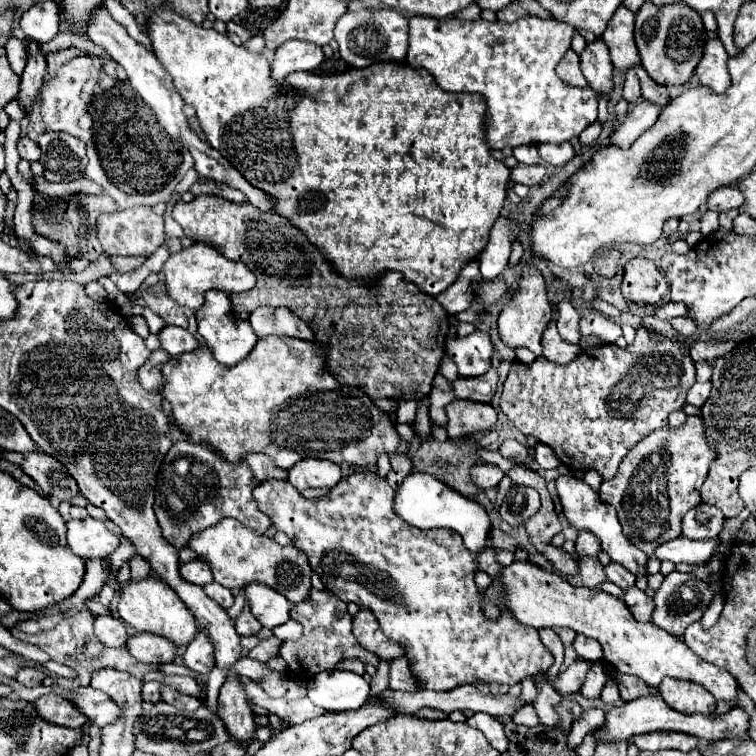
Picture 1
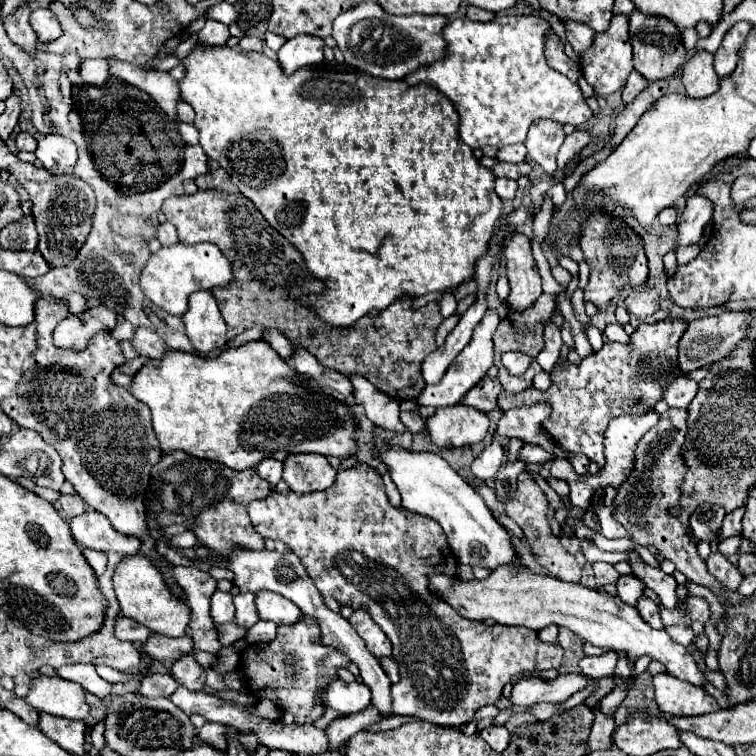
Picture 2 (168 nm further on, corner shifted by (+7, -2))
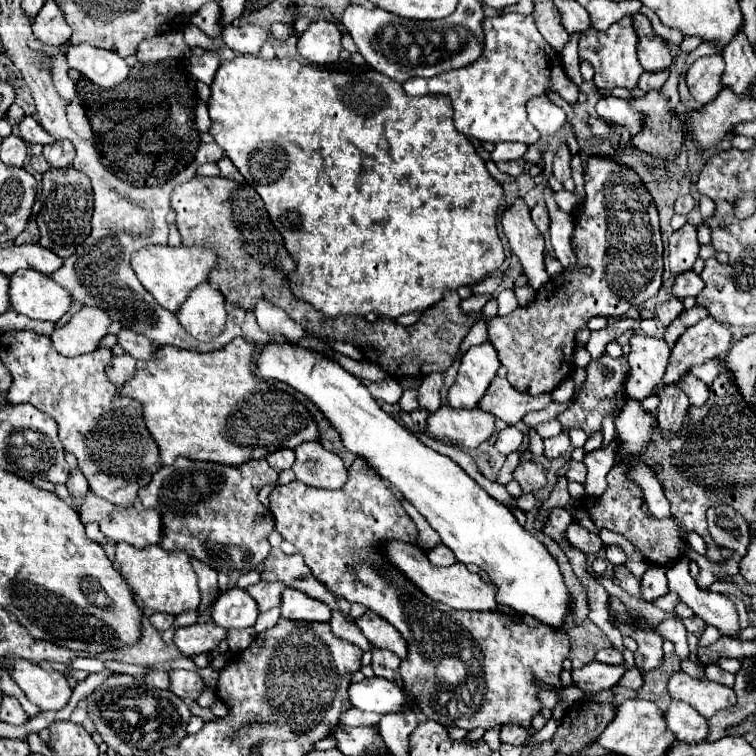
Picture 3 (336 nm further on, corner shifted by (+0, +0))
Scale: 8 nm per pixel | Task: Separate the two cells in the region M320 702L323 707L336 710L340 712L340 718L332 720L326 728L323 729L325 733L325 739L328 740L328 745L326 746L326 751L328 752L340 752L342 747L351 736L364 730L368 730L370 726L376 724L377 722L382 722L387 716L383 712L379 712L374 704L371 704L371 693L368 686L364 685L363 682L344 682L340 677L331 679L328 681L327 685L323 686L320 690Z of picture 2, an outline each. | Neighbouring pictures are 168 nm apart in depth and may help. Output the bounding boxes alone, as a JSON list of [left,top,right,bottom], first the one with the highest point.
[[320,677,371,715],[323,704,387,752]]

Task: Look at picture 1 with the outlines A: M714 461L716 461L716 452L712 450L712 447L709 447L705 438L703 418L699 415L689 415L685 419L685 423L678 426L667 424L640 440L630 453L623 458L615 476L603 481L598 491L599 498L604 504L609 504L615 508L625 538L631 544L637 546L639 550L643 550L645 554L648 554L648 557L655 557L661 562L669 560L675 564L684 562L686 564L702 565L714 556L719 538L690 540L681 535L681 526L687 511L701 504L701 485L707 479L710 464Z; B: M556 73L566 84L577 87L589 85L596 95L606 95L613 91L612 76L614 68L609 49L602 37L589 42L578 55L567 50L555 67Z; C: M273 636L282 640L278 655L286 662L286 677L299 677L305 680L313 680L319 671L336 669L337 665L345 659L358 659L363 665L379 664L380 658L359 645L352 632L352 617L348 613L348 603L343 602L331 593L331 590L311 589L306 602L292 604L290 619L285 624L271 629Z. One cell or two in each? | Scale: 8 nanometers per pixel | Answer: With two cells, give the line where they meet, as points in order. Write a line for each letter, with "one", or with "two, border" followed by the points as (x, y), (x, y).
A: two, border (681, 536), (663, 542), (653, 552), (654, 556)
B: two, border (578, 54), (580, 70), (588, 84)
C: two, border (290, 619), (292, 618), (298, 623), (301, 627), (301, 632), (296, 638), (282, 641)

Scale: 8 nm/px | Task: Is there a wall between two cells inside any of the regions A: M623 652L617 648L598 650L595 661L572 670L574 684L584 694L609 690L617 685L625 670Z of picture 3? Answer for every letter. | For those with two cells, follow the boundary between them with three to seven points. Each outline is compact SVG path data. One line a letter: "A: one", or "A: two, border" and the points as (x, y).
A: two, border (595, 661), (598, 660), (611, 664), (622, 663)

